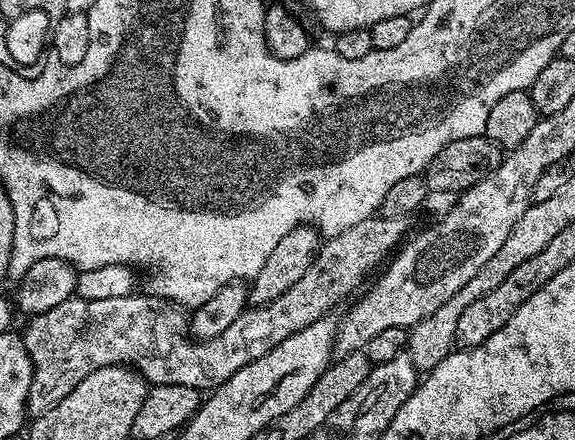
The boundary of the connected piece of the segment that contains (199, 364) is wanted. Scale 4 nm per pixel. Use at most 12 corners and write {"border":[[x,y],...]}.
{"border":[[376,214],[324,239],[281,298],[192,338],[154,294],[72,298],[21,332],[28,417],[118,364],[219,388],[334,313],[404,243]]}

